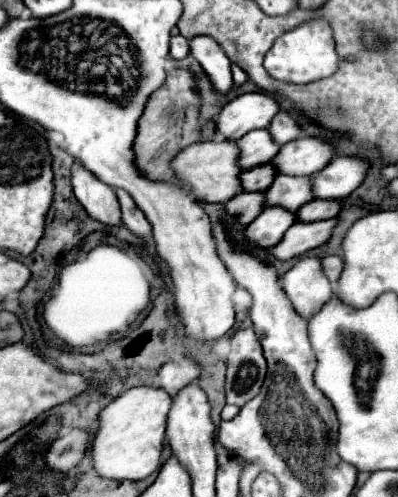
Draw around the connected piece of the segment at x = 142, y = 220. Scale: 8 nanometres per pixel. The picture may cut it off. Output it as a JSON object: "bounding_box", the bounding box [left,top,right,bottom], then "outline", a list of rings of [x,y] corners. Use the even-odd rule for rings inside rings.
{"bounding_box":[116,189,150,237],"outline":[[[116,189],[116,195],[118,195],[118,201],[120,201],[120,207],[122,207],[122,221],[124,225],[138,237],[146,237],[150,233],[150,223],[148,219],[144,217],[144,213],[136,207],[134,199],[124,191],[124,189]]]}

